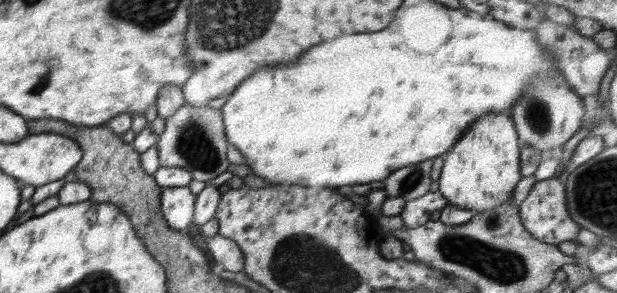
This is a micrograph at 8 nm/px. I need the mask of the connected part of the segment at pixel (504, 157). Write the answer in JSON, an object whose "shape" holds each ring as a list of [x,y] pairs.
{"shape":[[[485,113],[444,153],[439,192],[447,199],[447,204],[477,213],[506,203],[513,197],[516,183],[521,178],[519,157],[522,146],[510,113]]]}

